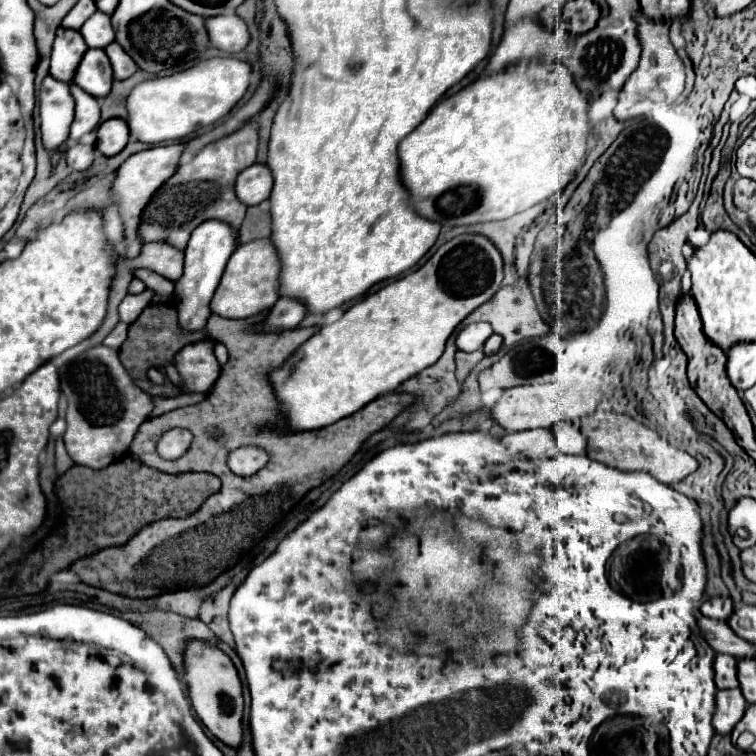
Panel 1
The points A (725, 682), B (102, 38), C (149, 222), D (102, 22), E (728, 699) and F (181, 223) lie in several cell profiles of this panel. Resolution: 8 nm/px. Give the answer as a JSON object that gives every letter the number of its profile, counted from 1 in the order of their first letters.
{"A":1,"B":2,"C":3,"D":2,"E":4,"F":3}

